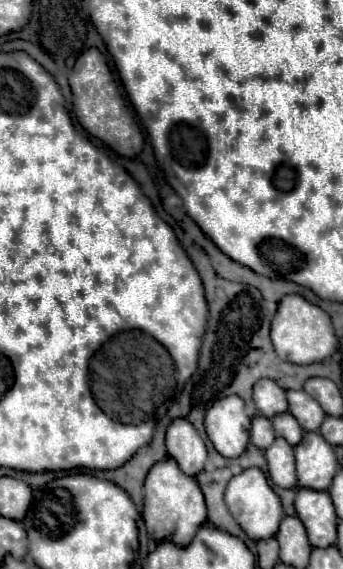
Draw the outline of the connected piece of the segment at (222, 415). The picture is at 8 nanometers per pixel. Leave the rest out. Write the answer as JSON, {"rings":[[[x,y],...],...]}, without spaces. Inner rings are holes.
{"rings":[[[230,395],[230,397],[224,397],[224,399],[218,399],[208,411],[206,411],[206,417],[204,417],[204,427],[206,427],[206,433],[208,433],[208,439],[212,441],[212,445],[216,447],[216,451],[224,457],[238,457],[244,453],[246,445],[248,445],[248,439],[250,439],[250,417],[246,415],[246,409],[244,409],[244,401],[238,397],[238,395]]]}

